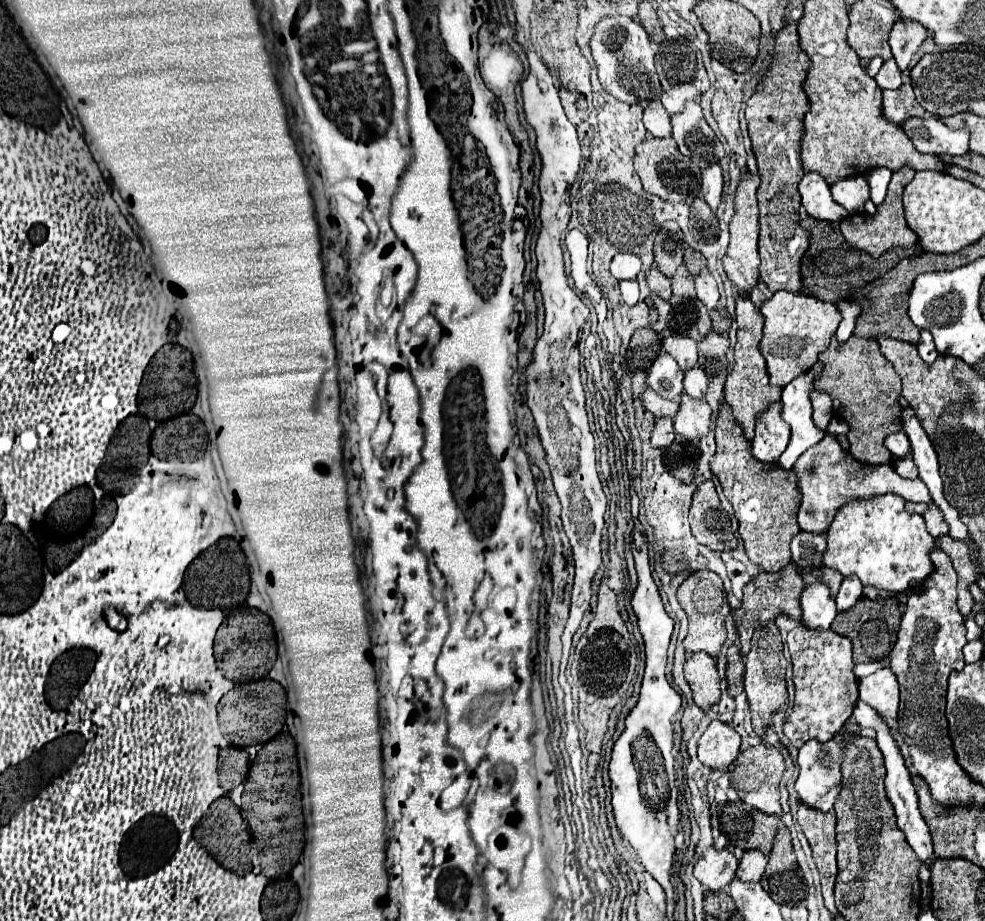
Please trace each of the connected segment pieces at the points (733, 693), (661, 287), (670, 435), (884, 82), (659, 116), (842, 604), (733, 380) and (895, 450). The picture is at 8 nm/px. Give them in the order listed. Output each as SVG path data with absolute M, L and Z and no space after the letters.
M732 645L728 647L728 669L726 669L726 677L728 677L728 695L730 697L738 697L744 687L742 687L742 677L744 677L744 659L740 655L740 647Z
M652 265L652 269L646 273L646 281L648 281L648 287L652 289L652 293L660 295L664 301L670 301L670 297L672 297L670 279L664 277L656 265Z
M658 419L656 421L656 427L652 431L652 437L650 437L650 443L652 447L670 447L676 439L676 433L674 433L674 423L672 419Z
M888 59L884 61L882 69L878 71L876 75L876 81L882 89L898 89L902 85L902 79L900 79L900 69L896 65L894 59Z
M654 99L646 109L644 109L644 127L652 137L670 137L672 135L672 123L670 123L670 113L664 109L660 99Z
M846 577L842 581L842 587L836 595L836 605L838 605L838 611L846 611L850 607L856 605L856 601L862 597L862 583L858 581L858 577Z
M738 299L736 301L736 323L738 323L738 343L734 349L734 371L726 379L724 387L724 401L730 407L736 423L742 427L746 439L752 441L752 431L756 427L756 419L760 411L766 411L772 403L780 401L780 387L772 387L766 371L766 359L760 353L760 339L762 339L762 315L756 311L754 303L750 299Z
M904 431L894 433L894 435L886 437L884 445L888 447L888 451L890 451L894 457L908 457L908 455L910 455L910 451L912 451L910 441L908 441L908 437L904 435Z

